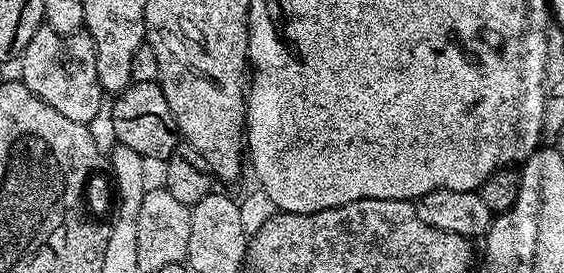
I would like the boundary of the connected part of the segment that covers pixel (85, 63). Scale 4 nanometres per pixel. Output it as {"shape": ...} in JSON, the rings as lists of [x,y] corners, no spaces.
{"shape":[[[46,23],[29,39],[25,51],[18,58],[18,76],[42,101],[49,103],[53,111],[73,119],[73,123],[88,126],[97,111],[105,103],[105,94],[97,79],[97,55],[93,39],[85,31],[58,33]]]}

